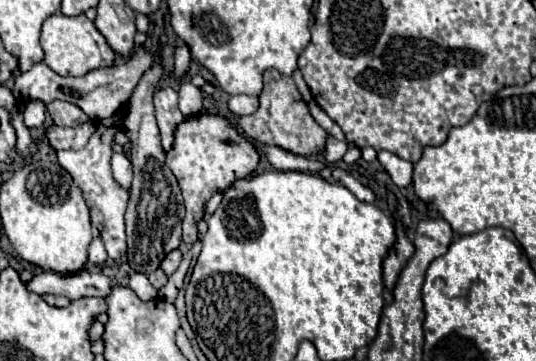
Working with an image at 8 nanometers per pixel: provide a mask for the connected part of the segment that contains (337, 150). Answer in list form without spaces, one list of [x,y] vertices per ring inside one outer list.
[[[328,136],[328,142],[326,142],[326,148],[322,152],[324,160],[326,160],[326,166],[334,166],[336,162],[342,160],[342,156],[346,154],[348,150],[348,144],[346,142],[338,142],[336,138],[330,138]]]

